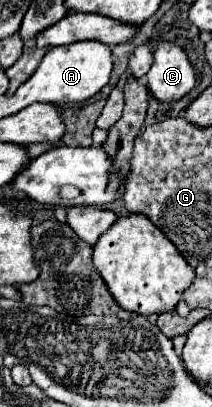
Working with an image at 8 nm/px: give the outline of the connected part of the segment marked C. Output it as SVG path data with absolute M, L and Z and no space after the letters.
M160 42L154 50L154 64L146 74L146 86L160 102L182 100L196 86L196 72L184 50Z

